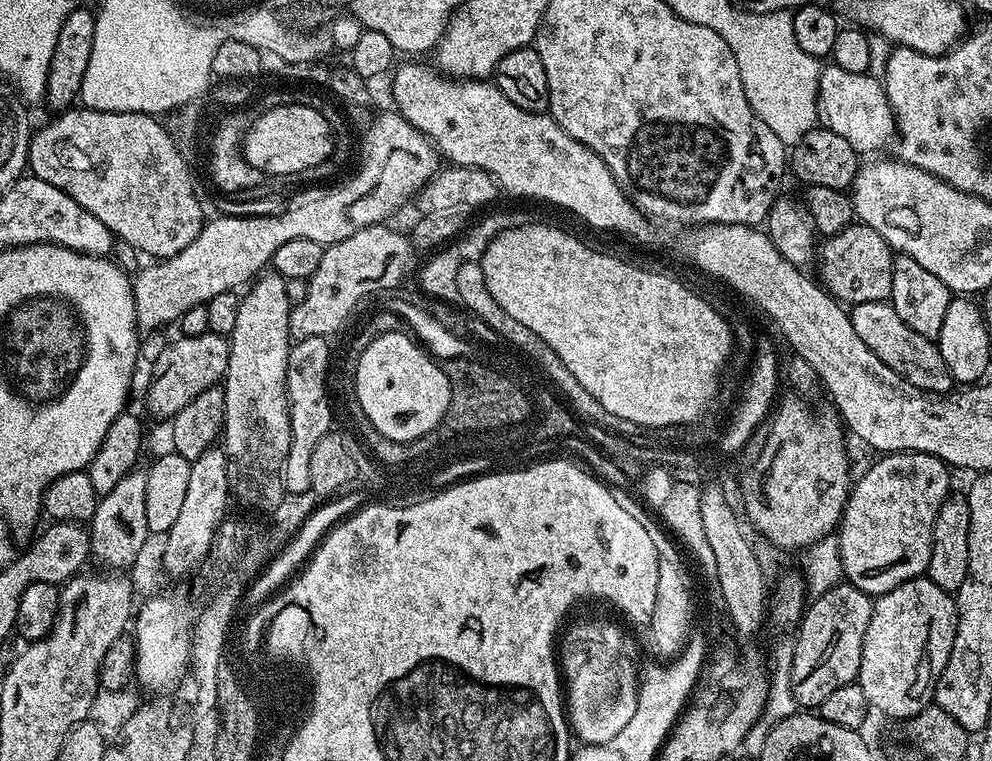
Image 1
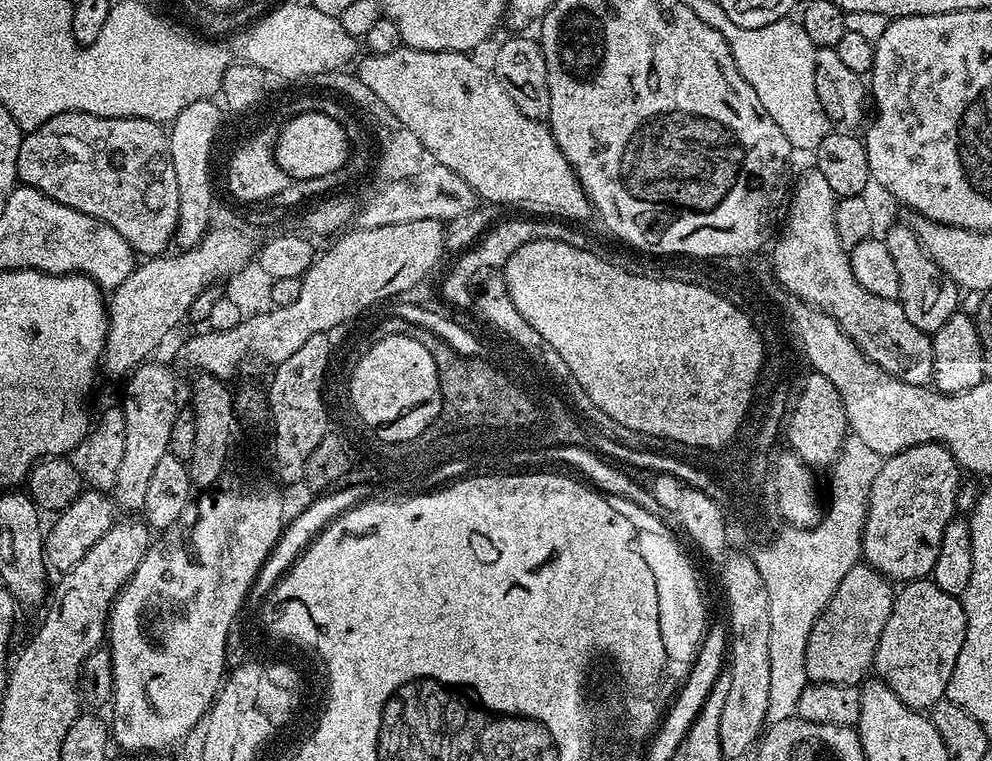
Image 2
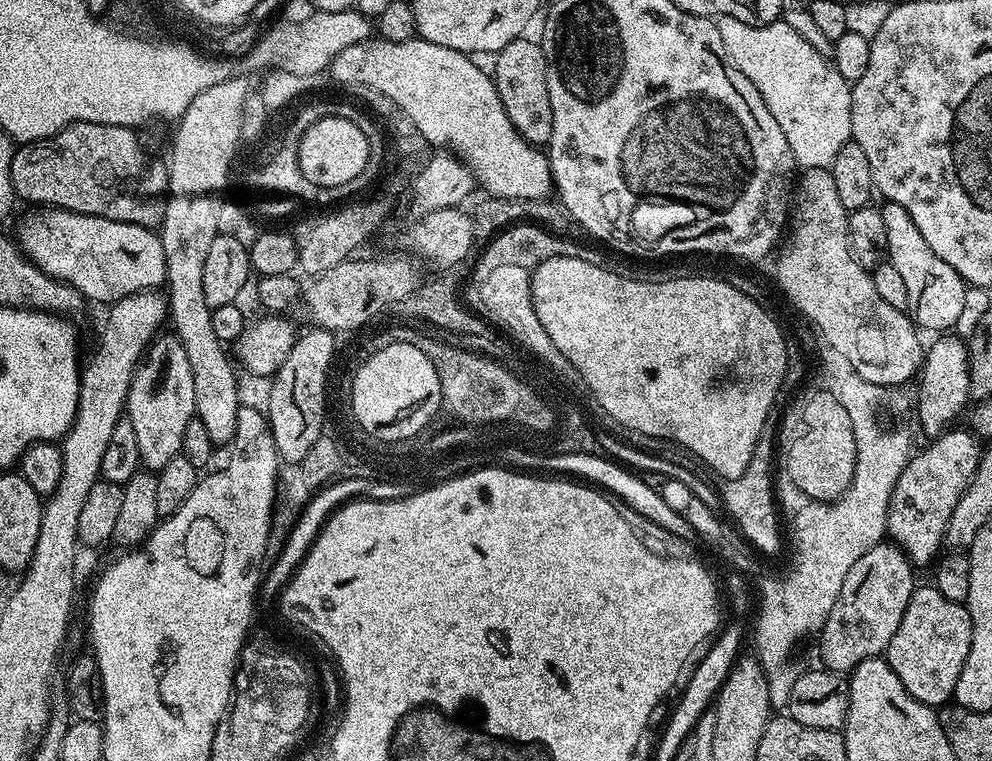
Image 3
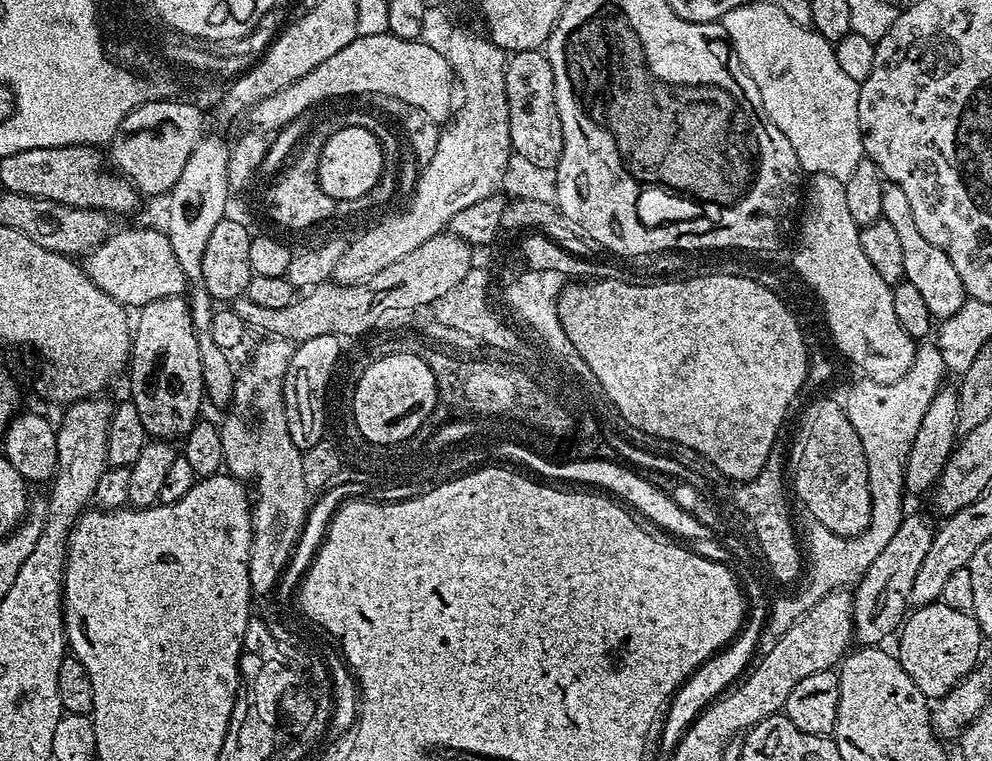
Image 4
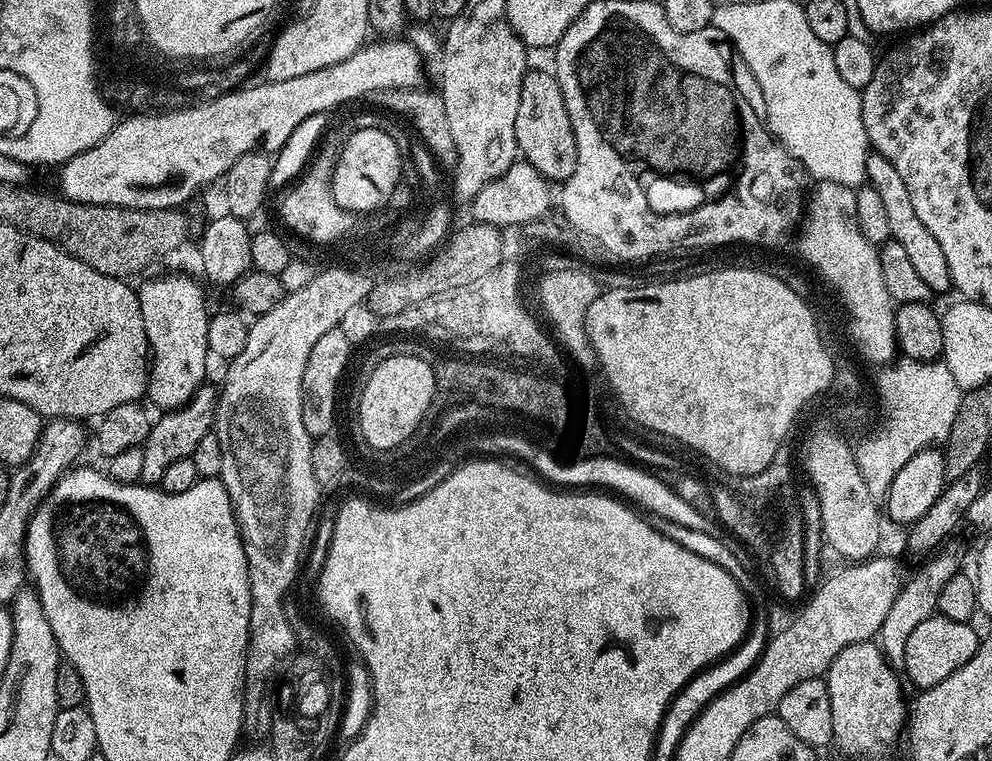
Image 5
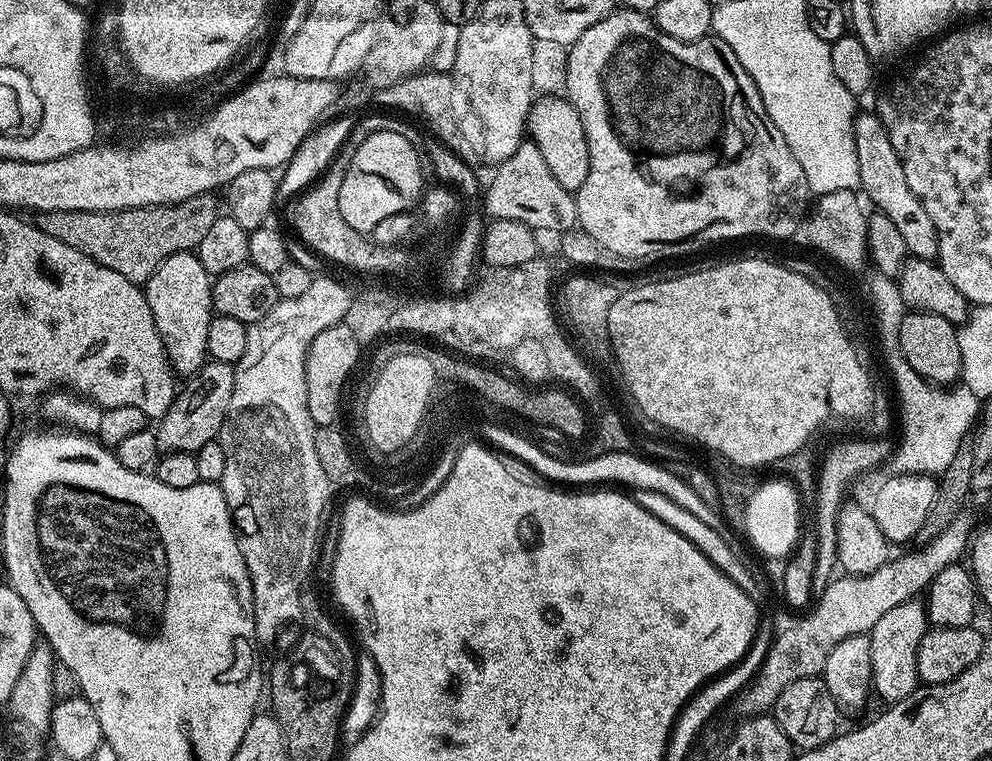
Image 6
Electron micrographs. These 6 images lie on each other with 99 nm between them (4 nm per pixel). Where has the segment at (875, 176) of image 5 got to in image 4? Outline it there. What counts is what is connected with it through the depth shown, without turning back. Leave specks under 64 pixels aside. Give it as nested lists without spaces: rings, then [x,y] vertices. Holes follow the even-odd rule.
[[[893,184],[884,186],[884,214],[883,220],[894,226],[897,237],[902,240],[902,264],[906,273],[906,282],[918,289],[922,302],[926,302],[927,309],[937,321],[944,321],[962,309],[966,293],[962,286],[962,278],[954,270],[954,262],[950,262],[948,255],[934,242],[922,238],[922,230],[914,226],[914,213],[910,211],[910,202],[906,202],[906,194]]]

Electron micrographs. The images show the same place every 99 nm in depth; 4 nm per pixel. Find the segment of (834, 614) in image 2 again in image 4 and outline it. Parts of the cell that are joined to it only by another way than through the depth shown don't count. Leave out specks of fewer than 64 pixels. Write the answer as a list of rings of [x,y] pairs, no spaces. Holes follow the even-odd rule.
[[[916,512],[905,515],[904,521],[898,526],[894,538],[890,538],[890,543],[884,547],[882,554],[870,562],[870,566],[860,575],[860,579],[854,585],[852,592],[852,630],[855,639],[864,646],[880,646],[885,642],[888,635],[895,633],[903,625],[906,613],[909,611],[910,590],[914,586],[914,577],[922,567],[922,562],[926,559],[926,553],[930,551],[930,542],[934,535],[934,523],[928,516]]]

